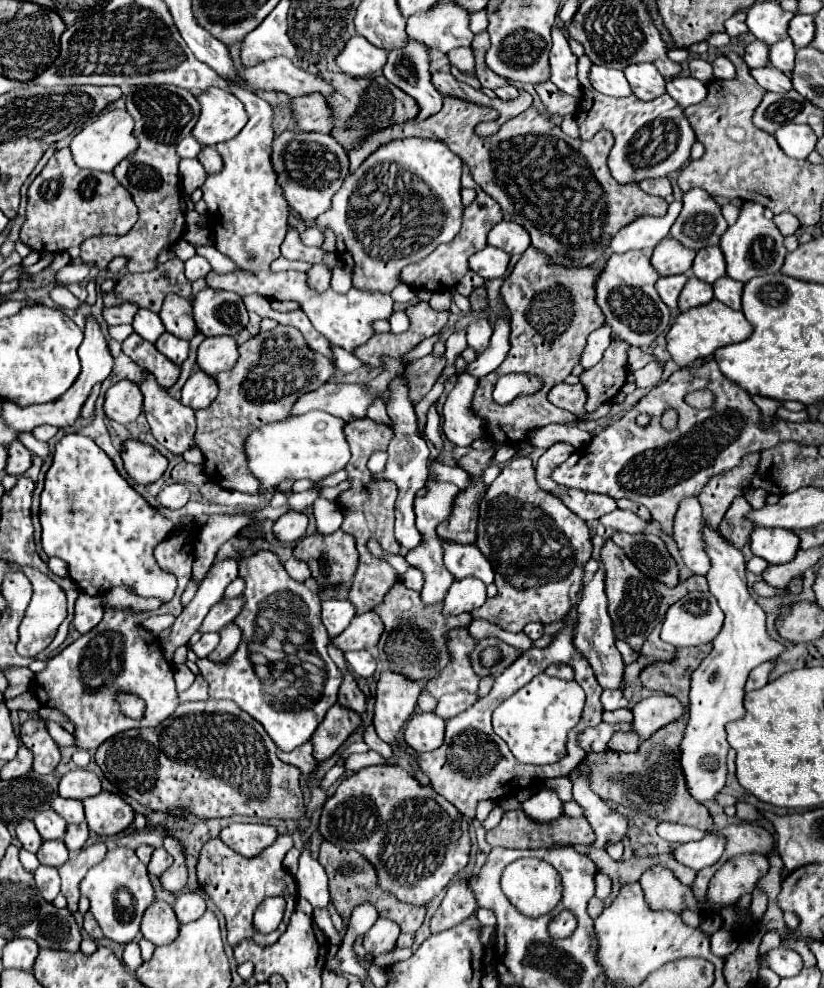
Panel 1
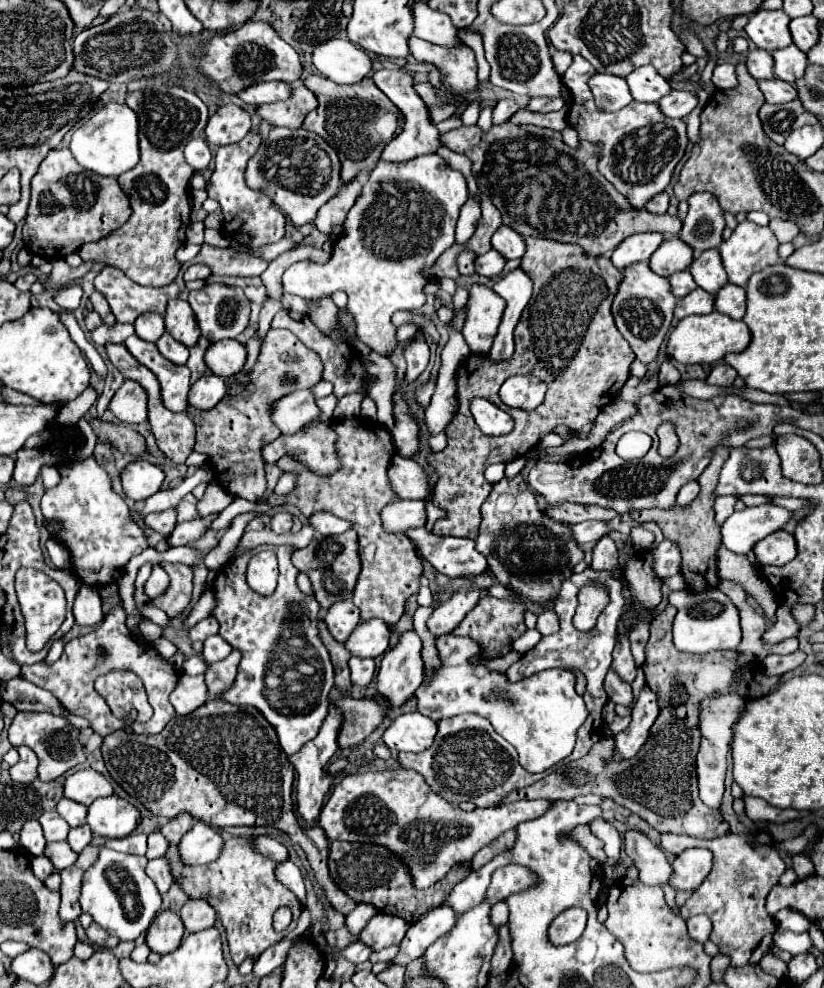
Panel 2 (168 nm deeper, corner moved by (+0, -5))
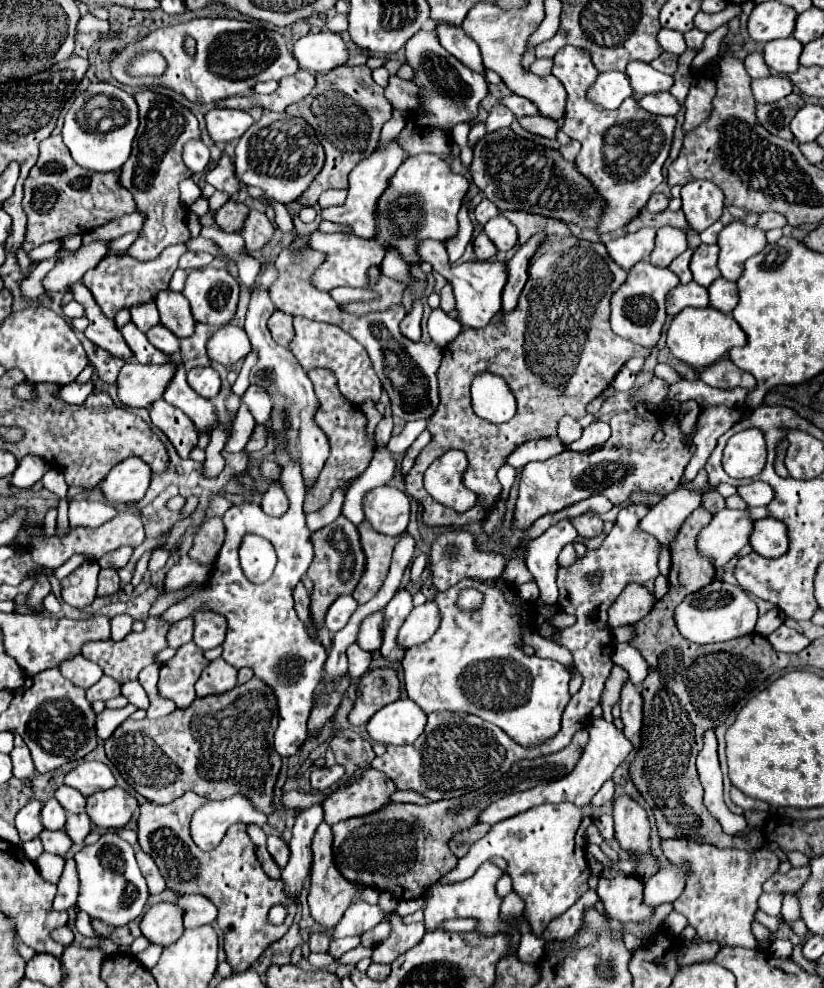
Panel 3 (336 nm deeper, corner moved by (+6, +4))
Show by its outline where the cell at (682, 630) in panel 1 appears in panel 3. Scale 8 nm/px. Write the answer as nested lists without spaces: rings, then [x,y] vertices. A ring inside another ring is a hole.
[[[714,580],[698,592],[688,594],[674,610],[674,620],[680,634],[694,644],[714,644],[726,642],[732,638],[740,638],[754,632],[758,618],[758,608],[750,600],[750,596],[740,588],[726,582]]]

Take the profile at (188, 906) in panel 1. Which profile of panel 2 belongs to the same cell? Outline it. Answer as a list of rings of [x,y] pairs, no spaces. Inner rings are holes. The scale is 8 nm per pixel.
[[[190,899],[180,909],[180,917],[182,917],[188,933],[196,933],[196,931],[214,927],[214,923],[216,923],[216,911],[206,901],[192,901]]]

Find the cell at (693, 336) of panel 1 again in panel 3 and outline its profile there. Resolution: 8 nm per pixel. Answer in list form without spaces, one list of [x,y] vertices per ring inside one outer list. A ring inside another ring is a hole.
[[[712,306],[706,308],[686,308],[678,316],[674,316],[670,328],[668,328],[668,348],[670,352],[694,366],[696,370],[710,366],[716,362],[722,354],[726,354],[734,346],[744,346],[746,344],[746,334],[742,332],[740,324],[726,312],[718,312]]]

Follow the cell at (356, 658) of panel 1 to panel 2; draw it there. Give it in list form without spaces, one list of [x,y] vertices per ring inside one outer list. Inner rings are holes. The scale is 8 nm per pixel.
[[[352,657],[350,659],[350,679],[354,685],[366,687],[372,677],[374,677],[374,659],[360,659],[360,657]]]

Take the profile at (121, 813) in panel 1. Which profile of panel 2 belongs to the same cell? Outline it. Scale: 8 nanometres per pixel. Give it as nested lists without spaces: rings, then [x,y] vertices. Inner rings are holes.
[[[118,795],[102,797],[88,807],[88,825],[102,837],[126,837],[140,823],[140,811]]]

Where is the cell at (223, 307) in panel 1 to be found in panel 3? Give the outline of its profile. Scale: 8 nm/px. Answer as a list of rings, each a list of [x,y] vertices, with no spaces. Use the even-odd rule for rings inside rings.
[[[204,268],[190,272],[182,294],[188,298],[196,322],[224,326],[236,314],[238,282],[228,270]]]

